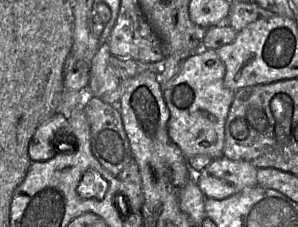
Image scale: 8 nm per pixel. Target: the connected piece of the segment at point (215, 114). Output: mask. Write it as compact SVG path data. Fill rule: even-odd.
M202 49L183 62L178 75L163 90L164 99L170 111L169 137L180 148L187 160L196 155L206 155L213 160L223 156L224 125L235 94L224 86L224 76L225 65L216 50Z

